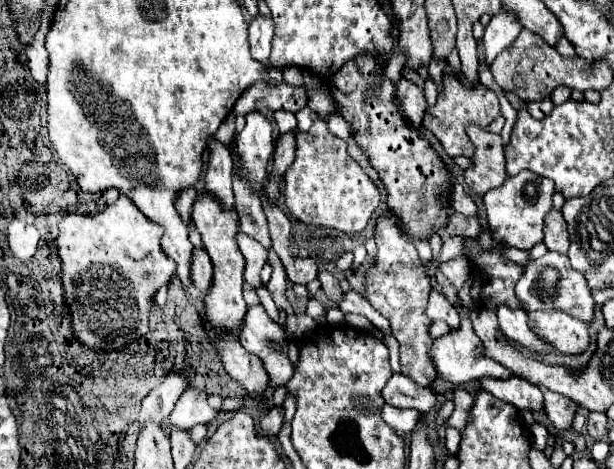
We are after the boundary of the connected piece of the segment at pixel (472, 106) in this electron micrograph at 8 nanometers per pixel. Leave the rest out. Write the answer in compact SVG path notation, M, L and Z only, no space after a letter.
M444 73L442 91L438 93L436 105L426 109L422 125L440 139L440 143L444 145L450 157L458 157L458 155L470 157L470 153L474 153L474 145L470 145L470 137L466 137L466 127L476 123L486 129L498 115L500 115L500 103L498 103L498 95L492 89L484 87L482 83L468 85L460 75Z

